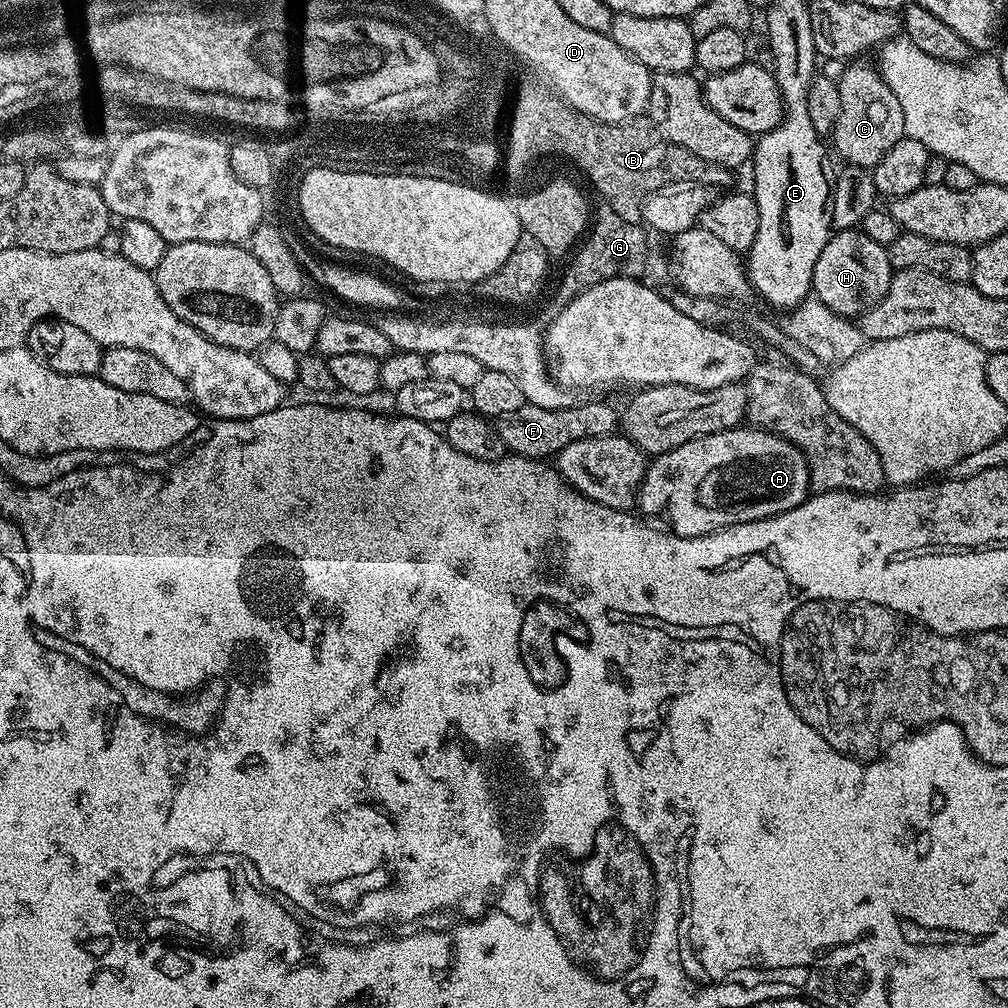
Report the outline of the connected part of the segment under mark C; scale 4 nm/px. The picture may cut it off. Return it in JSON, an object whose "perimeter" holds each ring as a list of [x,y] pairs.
{"perimeter":[[[864,62],[849,63],[838,77],[842,114],[832,131],[831,139],[836,140],[841,161],[871,170],[880,161],[882,154],[886,154],[886,150],[890,150],[890,146],[894,146],[894,142],[905,135],[904,119],[902,106],[898,106],[898,98],[884,77],[873,65],[871,68],[868,64],[860,63]]]}

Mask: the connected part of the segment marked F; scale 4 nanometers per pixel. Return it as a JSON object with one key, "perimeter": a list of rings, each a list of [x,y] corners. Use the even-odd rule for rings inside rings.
{"perimeter":[[[588,400],[585,404],[577,403],[571,408],[554,408],[546,410],[546,406],[534,406],[525,403],[510,414],[495,417],[494,423],[502,438],[505,449],[518,456],[529,456],[532,460],[543,461],[555,457],[570,442],[578,442],[582,438],[598,438],[610,436],[618,428],[618,412],[600,400]]]}

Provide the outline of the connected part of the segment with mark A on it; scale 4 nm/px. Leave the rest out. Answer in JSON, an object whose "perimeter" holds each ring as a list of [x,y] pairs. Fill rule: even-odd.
{"perimeter":[[[741,426],[682,442],[682,446],[655,457],[640,483],[638,508],[645,517],[661,516],[663,523],[678,536],[705,536],[731,524],[745,524],[788,512],[808,499],[811,483],[808,460],[802,449],[765,428]]]}

